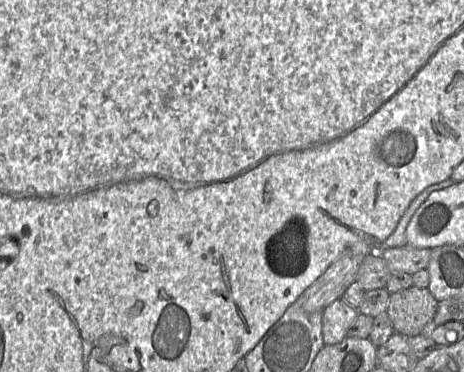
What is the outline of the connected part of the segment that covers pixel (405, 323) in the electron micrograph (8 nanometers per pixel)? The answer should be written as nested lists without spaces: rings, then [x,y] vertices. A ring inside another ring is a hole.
[[[411,286],[390,294],[386,314],[392,322],[395,332],[408,338],[421,335],[423,328],[435,316],[437,308],[438,301],[434,298],[428,288]]]

